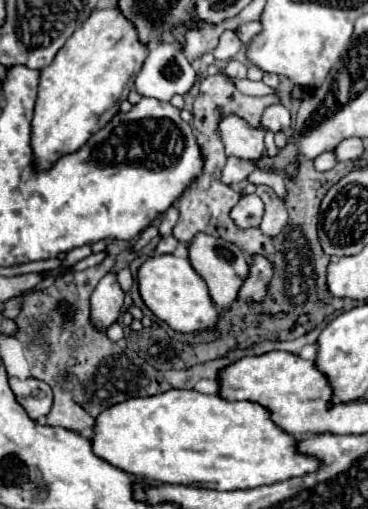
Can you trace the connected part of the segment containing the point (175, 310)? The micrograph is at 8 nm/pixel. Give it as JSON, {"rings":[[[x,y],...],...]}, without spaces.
{"rings":[[[157,254],[147,258],[137,272],[137,284],[145,306],[173,330],[189,334],[215,326],[217,310],[213,308],[205,282],[195,274],[187,258],[173,254]]]}

